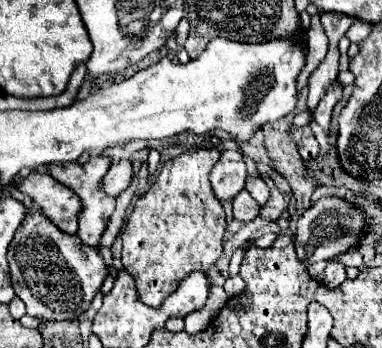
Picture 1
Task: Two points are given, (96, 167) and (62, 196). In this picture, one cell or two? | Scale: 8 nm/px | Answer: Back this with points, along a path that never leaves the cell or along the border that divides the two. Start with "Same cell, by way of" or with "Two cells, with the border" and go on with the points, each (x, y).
Two cells, with the border (45, 170), (56, 181), (68, 187), (70, 191), (76, 193), (80, 198), (82, 208), (78, 215), (78, 232), (76, 235)

